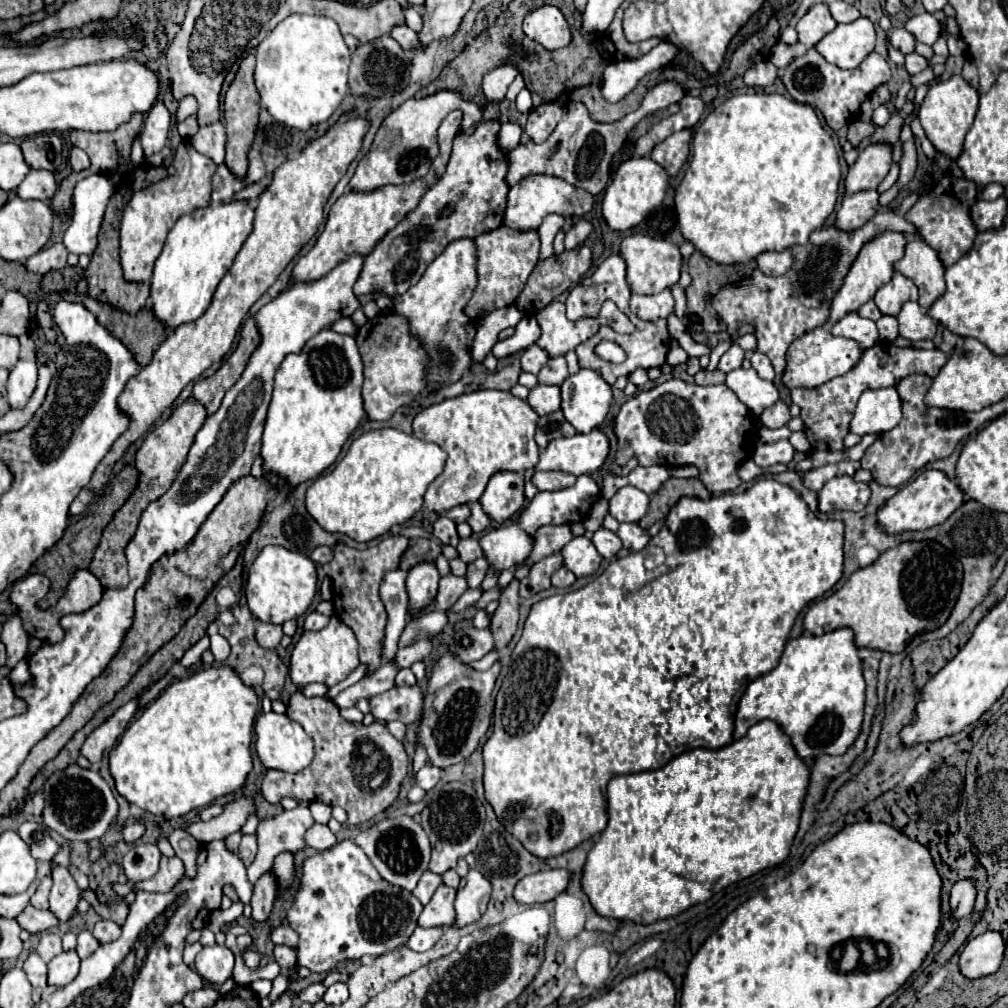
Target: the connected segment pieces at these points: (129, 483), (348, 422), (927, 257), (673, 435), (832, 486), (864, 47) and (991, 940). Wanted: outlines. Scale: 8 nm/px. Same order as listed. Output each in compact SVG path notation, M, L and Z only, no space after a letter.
M126 465L126 467L112 479L112 483L110 483L110 489L112 489L112 491L106 491L104 497L102 497L102 501L96 503L96 509L92 511L92 517L80 519L80 521L72 527L74 533L68 533L68 529L66 529L64 537L62 537L54 547L50 547L42 557L38 557L38 559L34 561L34 565L30 567L30 573L42 573L42 575L50 577L50 581L52 581L52 587L50 587L50 591L48 591L48 595L40 601L40 607L42 607L42 609L48 609L48 607L56 605L56 601L62 597L62 593L64 593L64 589L66 589L66 585L68 585L68 581L70 581L70 575L76 571L76 567L78 567L78 569L86 569L86 567L92 563L92 553L94 553L94 549L96 549L98 543L100 543L102 531L104 531L106 525L112 521L112 517L116 515L116 511L124 505L124 501L128 501L128 497L132 495L132 489L136 489L136 485L138 485L138 469L136 469L134 465Z
M324 329L314 335L300 353L290 353L280 369L276 371L274 393L268 407L266 427L262 435L260 455L264 459L264 473L272 483L278 483L278 477L286 479L290 487L296 487L302 481L318 477L326 467L330 467L342 451L342 445L350 439L352 431L366 417L362 401L362 381L364 381L364 363L360 359L354 337Z
M914 239L906 245L906 255L896 261L896 271L910 277L920 289L920 307L928 309L936 297L946 289L944 283L944 263L936 249L932 249L924 239Z
M670 379L662 385L656 385L648 391L638 391L632 395L614 419L614 433L618 439L616 449L616 465L624 467L630 457L636 457L640 465L664 465L664 467L680 467L680 465L696 465L700 471L702 483L712 493L732 491L742 485L738 477L738 467L752 457L752 449L758 443L758 427L750 409L736 397L732 389L726 385L700 387L694 383L686 383L682 379Z
M848 475L834 477L828 481L822 491L818 493L818 507L820 511L862 511L870 499L870 487L868 483L858 483Z
M858 17L852 23L836 25L836 29L830 31L816 49L826 61L842 69L854 69L874 49L874 39L874 23L868 17Z
M986 931L966 943L960 953L960 973L968 979L986 977L998 971L1004 957L1004 941L996 931Z

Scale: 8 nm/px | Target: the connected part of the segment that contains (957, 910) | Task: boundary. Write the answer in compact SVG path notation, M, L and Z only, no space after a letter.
M958 881L952 887L952 895L950 895L950 911L954 919L962 919L966 915L972 913L974 907L974 899L976 899L976 889L972 881Z

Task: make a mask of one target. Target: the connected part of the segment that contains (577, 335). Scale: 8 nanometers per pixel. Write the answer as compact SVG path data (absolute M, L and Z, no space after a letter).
M552 301L544 309L536 311L536 321L542 329L542 335L536 341L536 345L542 347L550 357L558 357L558 355L566 355L568 351L574 351L600 327L596 319L570 321L566 317L566 305L562 301Z

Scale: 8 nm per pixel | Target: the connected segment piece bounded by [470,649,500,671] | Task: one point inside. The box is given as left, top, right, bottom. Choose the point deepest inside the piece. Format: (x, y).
(487, 661)

